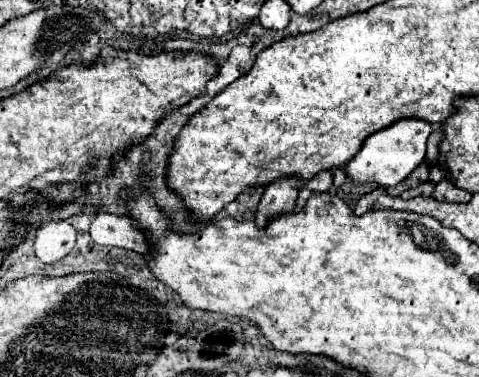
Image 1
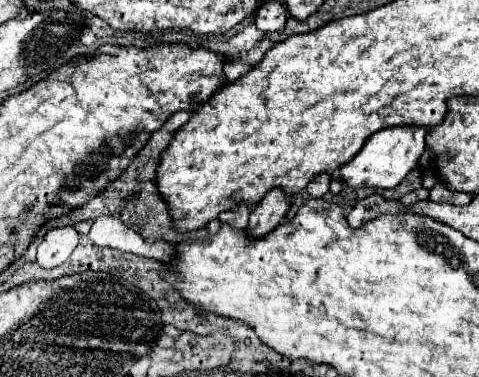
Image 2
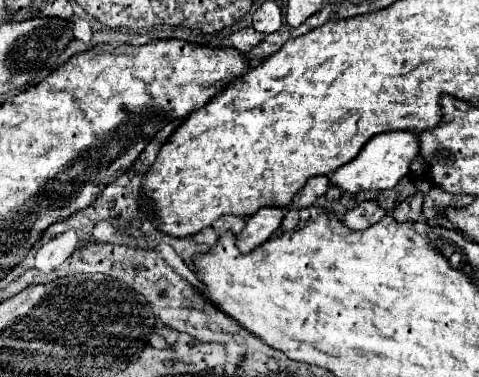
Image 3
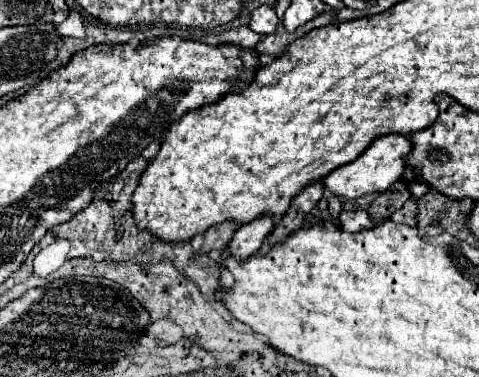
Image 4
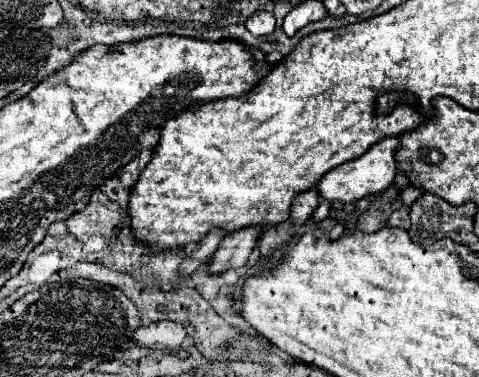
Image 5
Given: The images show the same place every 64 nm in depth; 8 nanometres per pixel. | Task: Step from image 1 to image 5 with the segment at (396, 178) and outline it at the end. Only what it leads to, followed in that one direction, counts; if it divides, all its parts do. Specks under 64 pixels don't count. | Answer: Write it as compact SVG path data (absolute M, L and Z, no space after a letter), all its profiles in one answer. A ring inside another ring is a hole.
M384 138L380 142L376 142L368 152L364 152L364 156L352 160L352 162L346 162L342 166L336 166L332 168L318 184L318 192L320 196L324 196L326 200L330 202L354 202L354 200L360 200L368 194L378 194L378 192L384 192L396 178L396 150L400 148L400 138Z

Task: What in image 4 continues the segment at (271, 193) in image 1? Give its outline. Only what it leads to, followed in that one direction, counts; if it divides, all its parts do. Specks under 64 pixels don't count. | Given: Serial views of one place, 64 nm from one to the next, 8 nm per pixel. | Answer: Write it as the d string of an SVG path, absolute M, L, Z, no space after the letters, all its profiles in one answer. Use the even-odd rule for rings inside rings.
M262 214L256 220L242 224L232 240L228 242L228 250L238 258L244 260L258 252L266 240L266 236L274 230L274 216L272 214Z

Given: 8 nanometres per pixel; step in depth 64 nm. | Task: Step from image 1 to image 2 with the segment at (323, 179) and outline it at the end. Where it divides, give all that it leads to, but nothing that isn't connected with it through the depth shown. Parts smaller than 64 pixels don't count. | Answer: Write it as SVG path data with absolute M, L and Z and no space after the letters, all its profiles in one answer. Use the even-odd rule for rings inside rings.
M320 174L320 176L314 176L314 180L306 186L310 198L322 198L330 188L330 174Z

